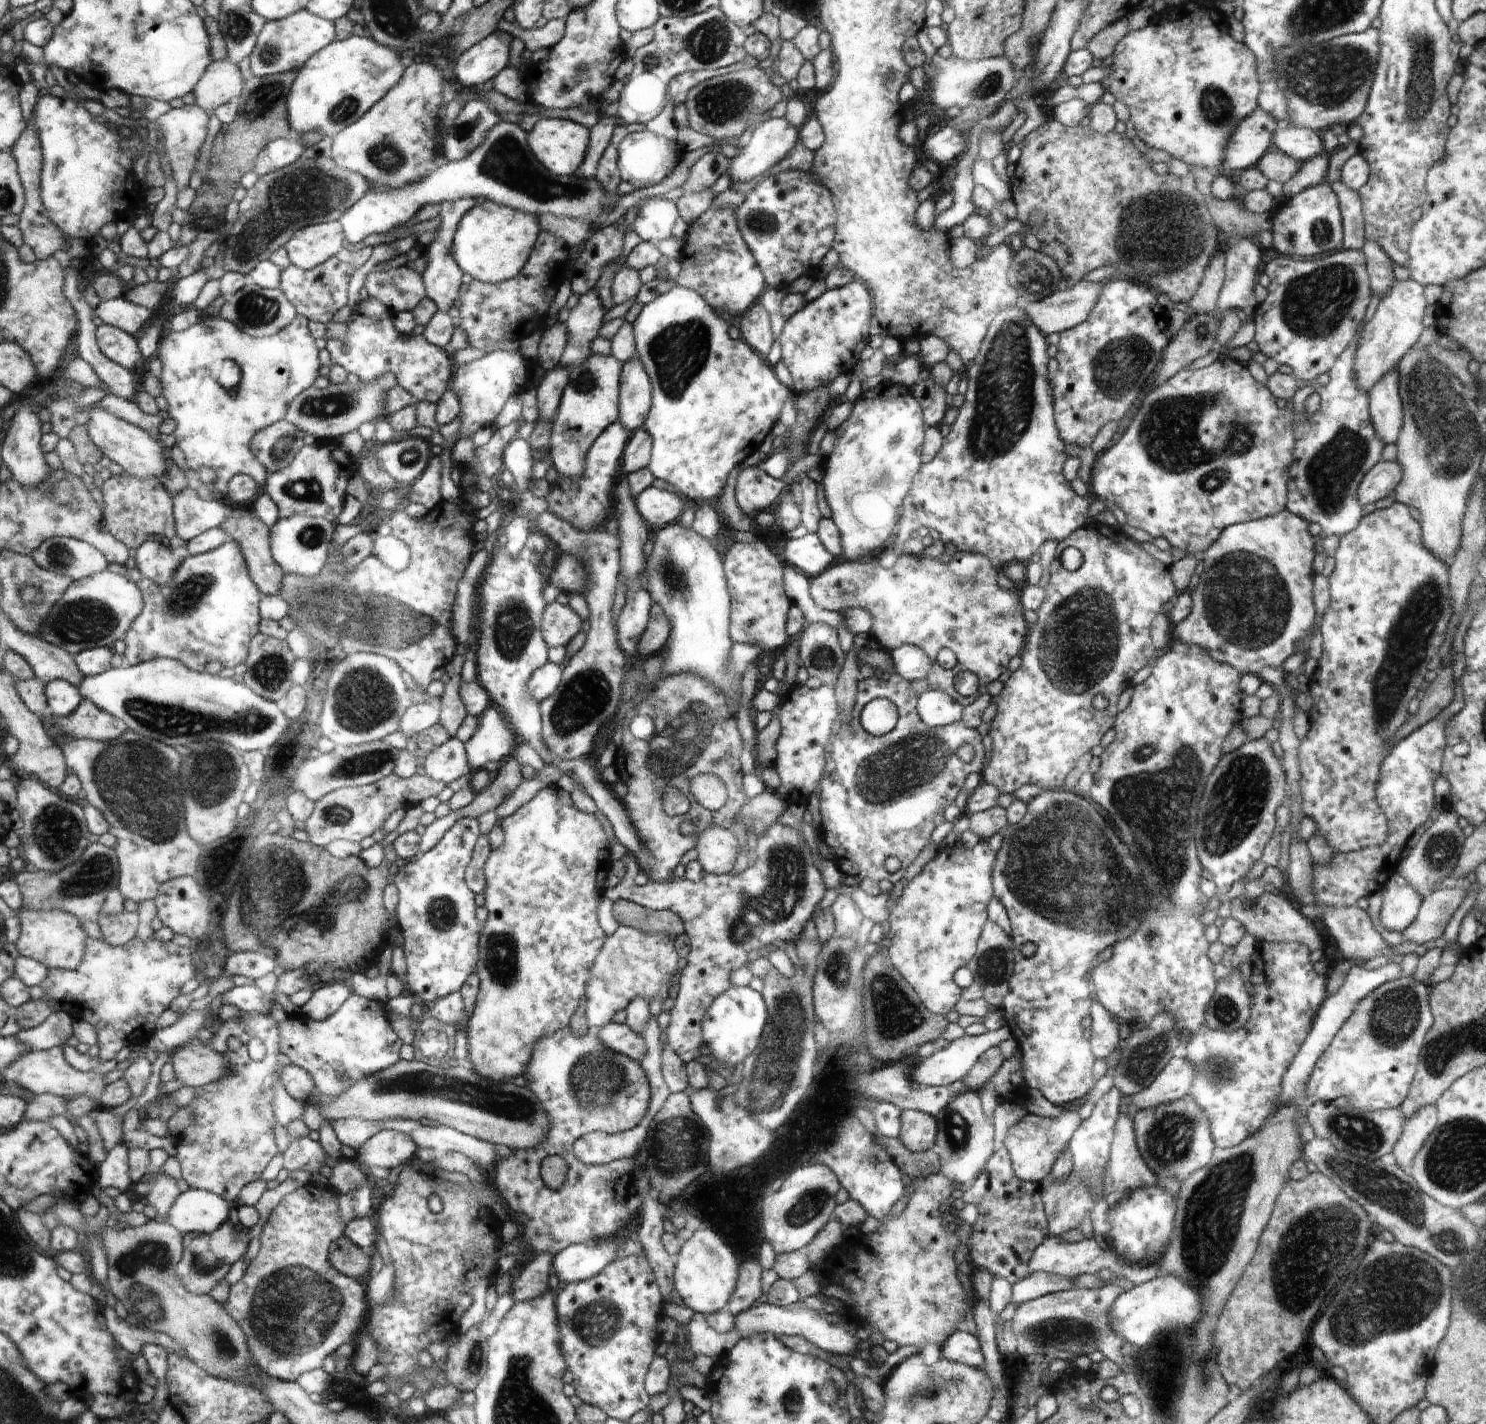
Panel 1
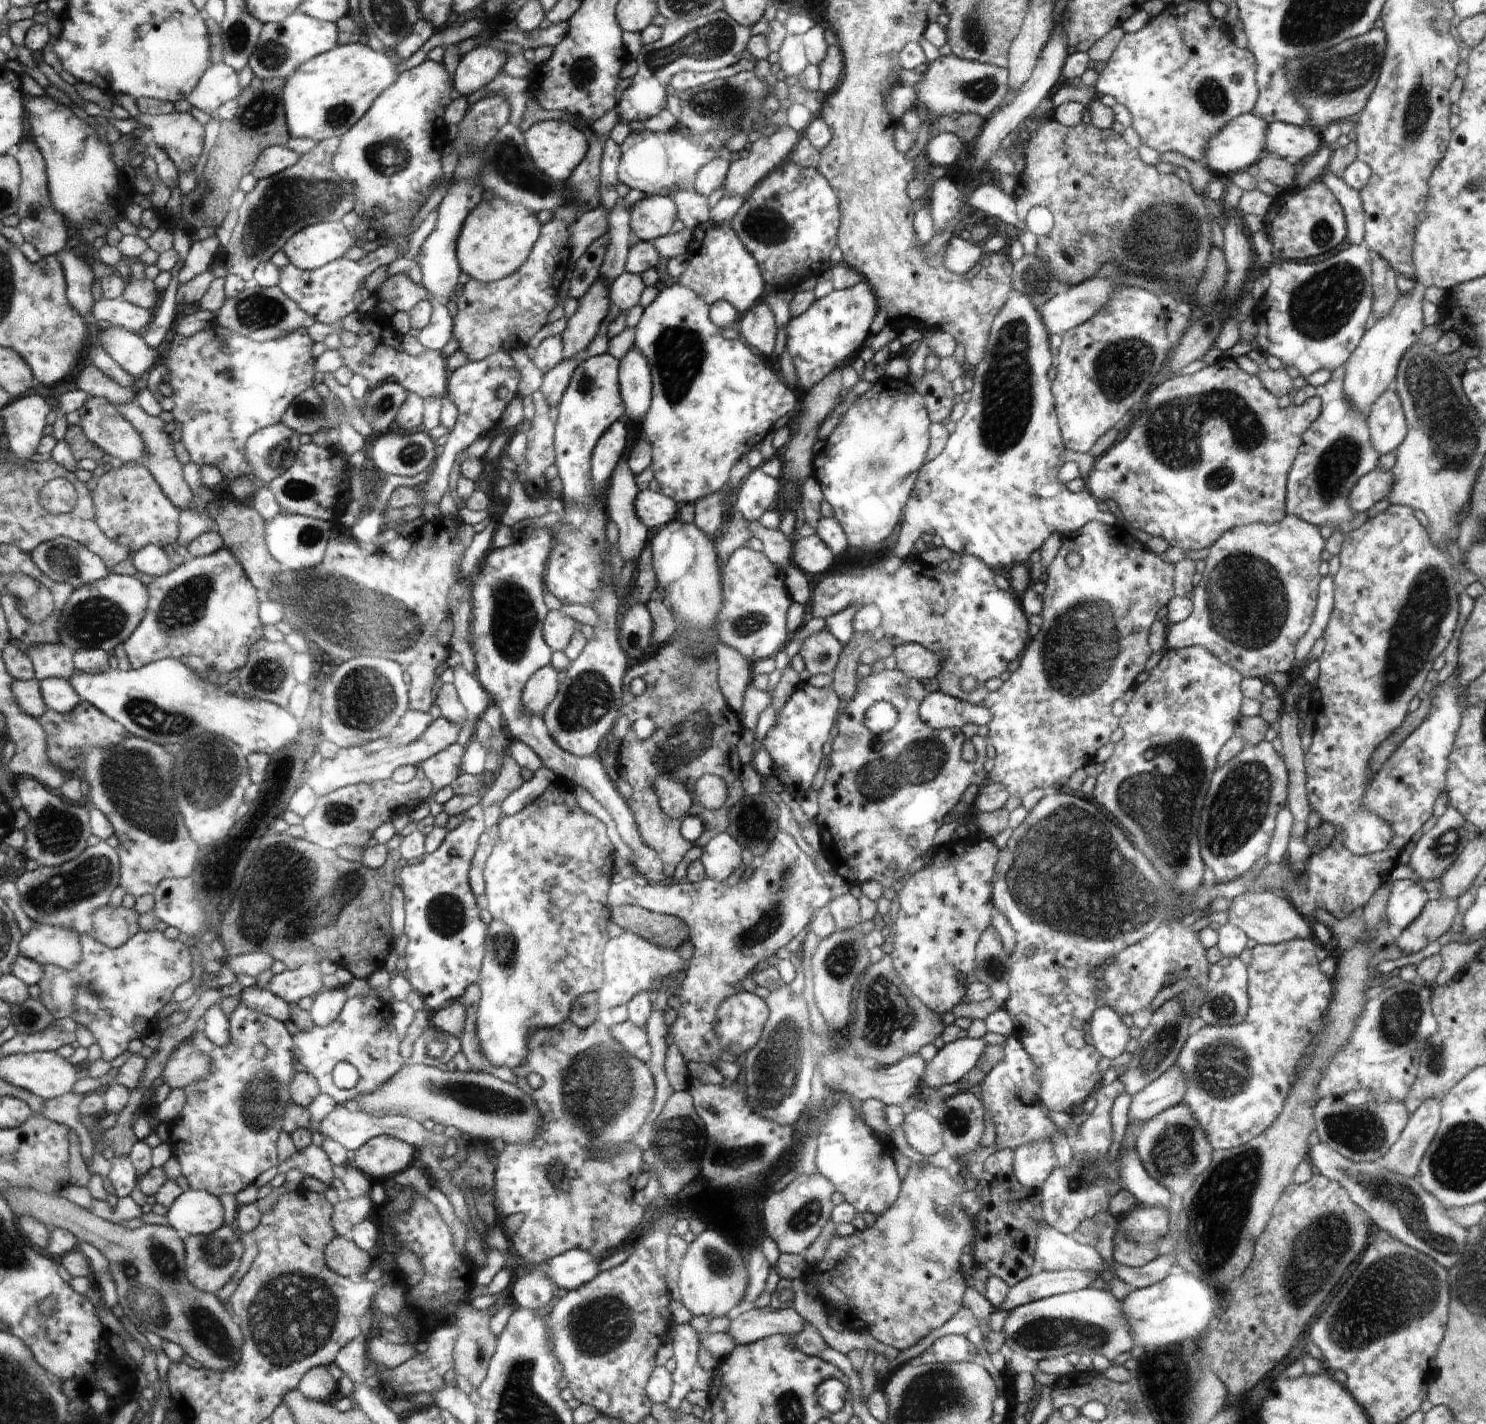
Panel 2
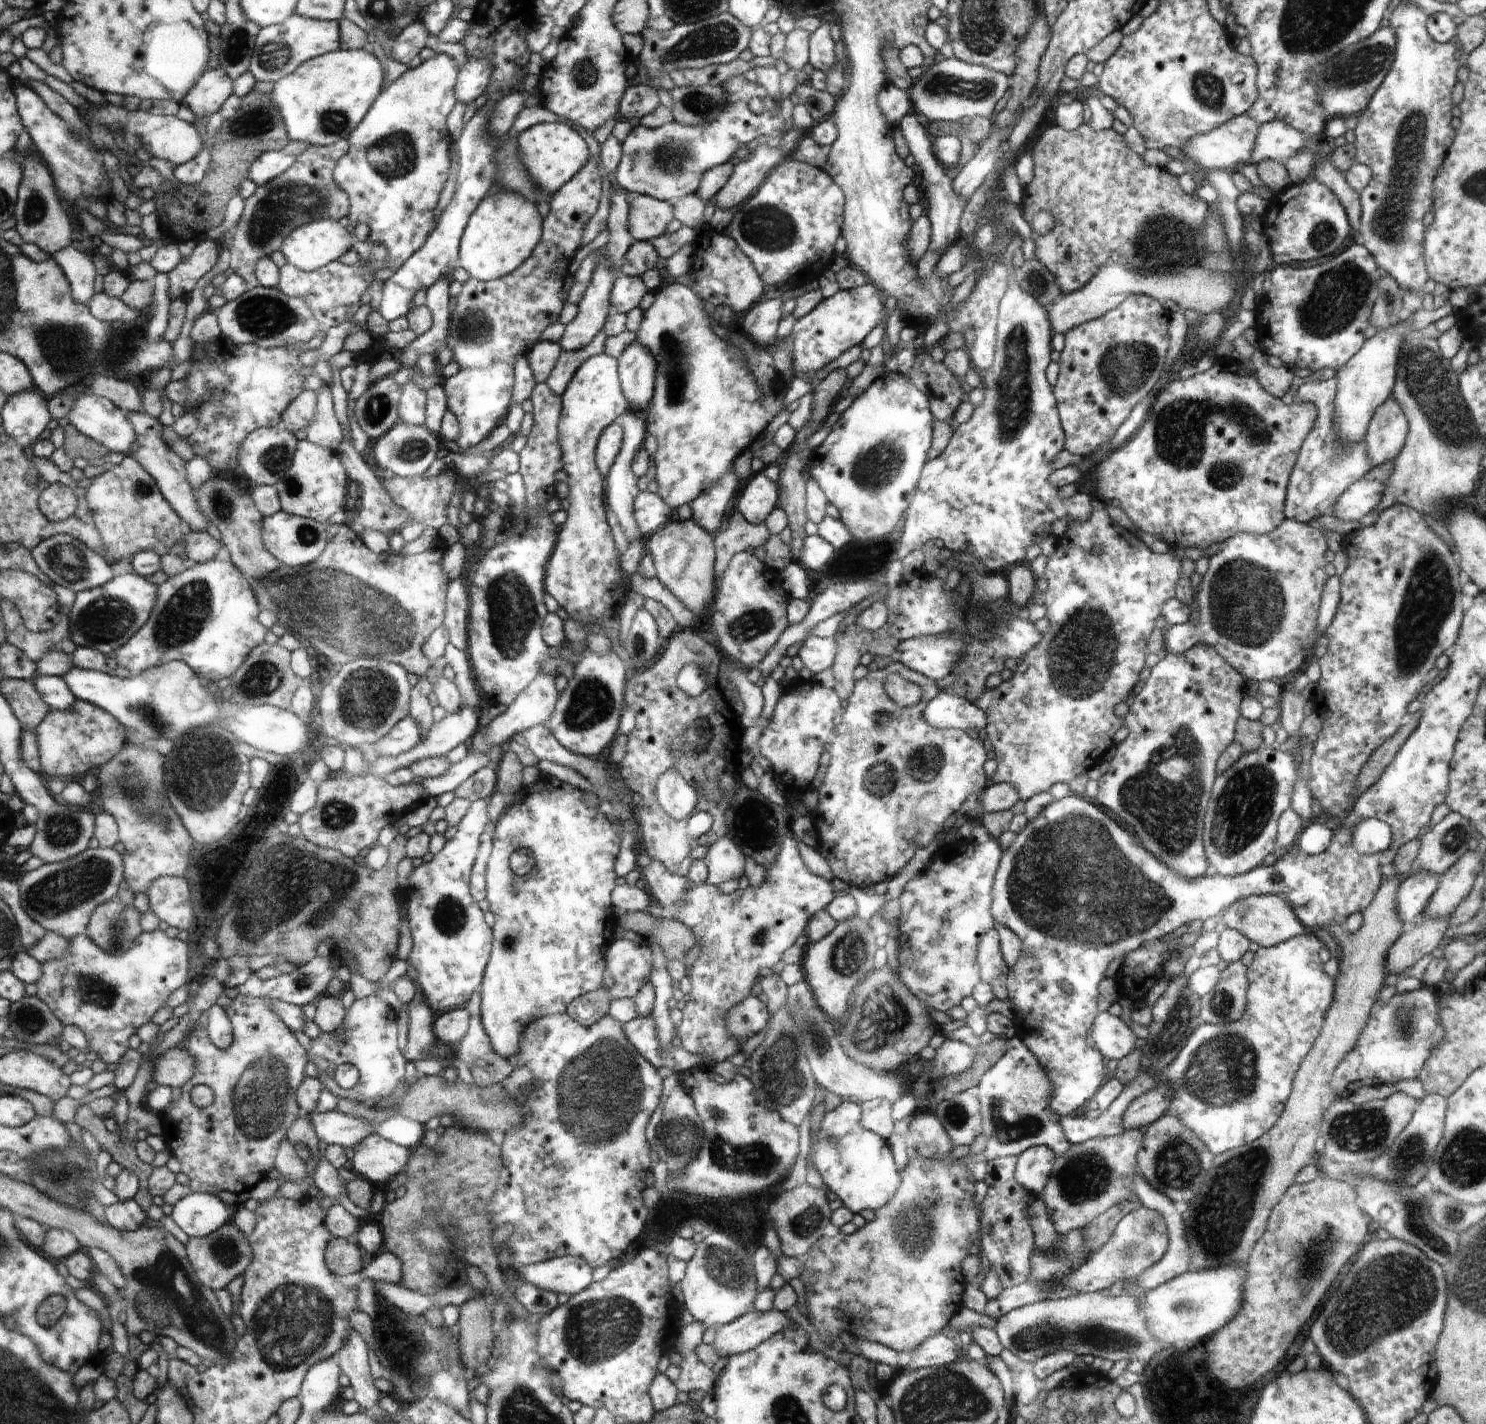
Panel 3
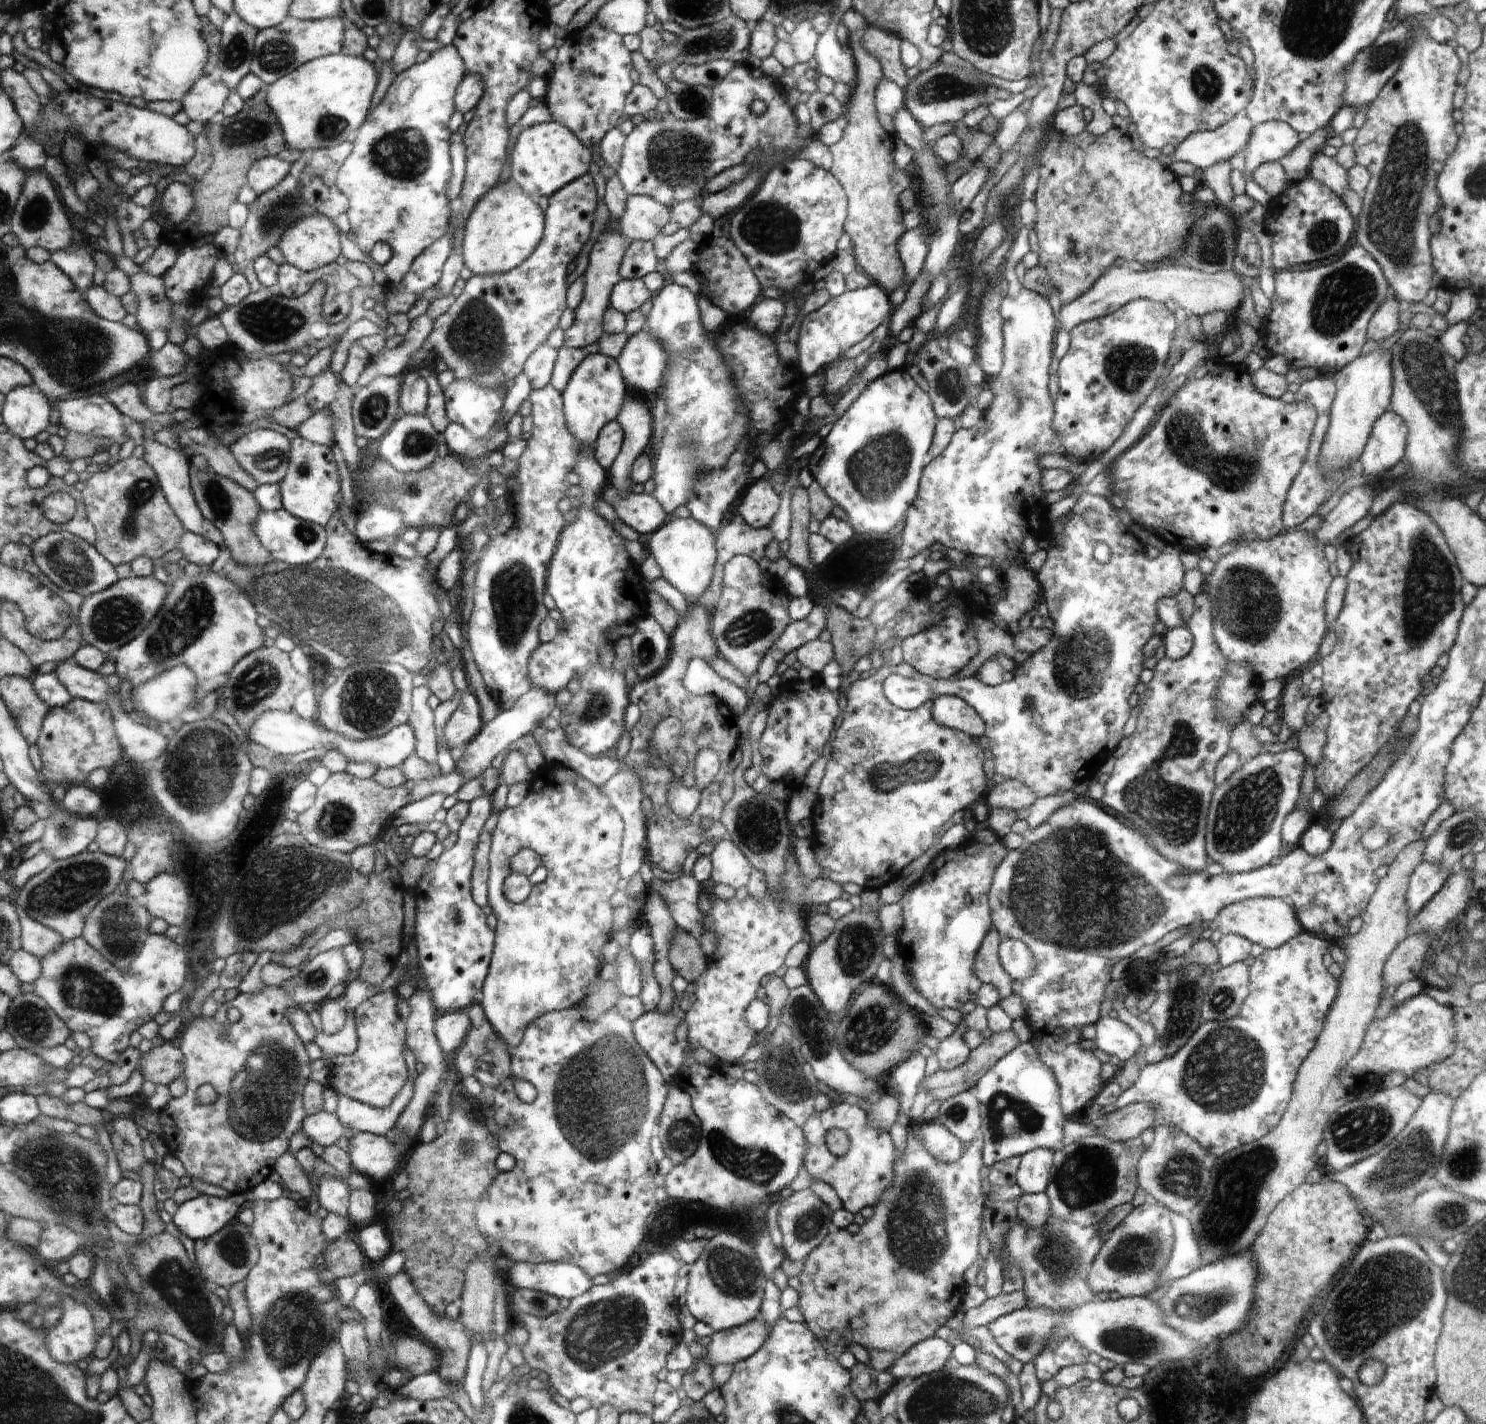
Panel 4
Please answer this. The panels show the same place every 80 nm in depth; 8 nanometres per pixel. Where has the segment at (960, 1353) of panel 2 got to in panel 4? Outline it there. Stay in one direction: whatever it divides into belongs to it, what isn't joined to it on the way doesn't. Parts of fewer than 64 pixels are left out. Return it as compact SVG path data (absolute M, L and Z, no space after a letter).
M936 1336L920 1341L898 1356L889 1371L897 1384L936 1372L945 1368L951 1358L952 1348L953 1344Z

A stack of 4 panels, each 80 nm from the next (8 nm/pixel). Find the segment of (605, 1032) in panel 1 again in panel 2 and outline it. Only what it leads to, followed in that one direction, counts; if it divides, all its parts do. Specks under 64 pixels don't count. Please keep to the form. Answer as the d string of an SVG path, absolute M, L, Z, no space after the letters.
M628 1020L619 1024L611 1022L610 1028L618 1042L621 1042L631 1055L641 1059L642 1062L650 1062L653 1049L645 1026L636 1026Z

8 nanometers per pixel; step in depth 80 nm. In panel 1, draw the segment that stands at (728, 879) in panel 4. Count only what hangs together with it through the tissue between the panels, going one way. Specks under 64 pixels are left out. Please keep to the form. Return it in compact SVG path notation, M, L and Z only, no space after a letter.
M712 824L703 833L696 833L696 836L697 861L705 872L713 875L730 873L741 849L731 828L723 829Z

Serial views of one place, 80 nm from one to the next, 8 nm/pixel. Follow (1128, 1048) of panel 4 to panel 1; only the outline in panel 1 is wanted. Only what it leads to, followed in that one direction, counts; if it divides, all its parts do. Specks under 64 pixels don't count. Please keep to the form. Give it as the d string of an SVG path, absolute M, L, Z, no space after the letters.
M1098 1008L1096 1018L1090 1022L1090 1046L1096 1058L1106 1058L1116 1048L1120 1048L1119 1024L1115 1016L1106 1008Z

